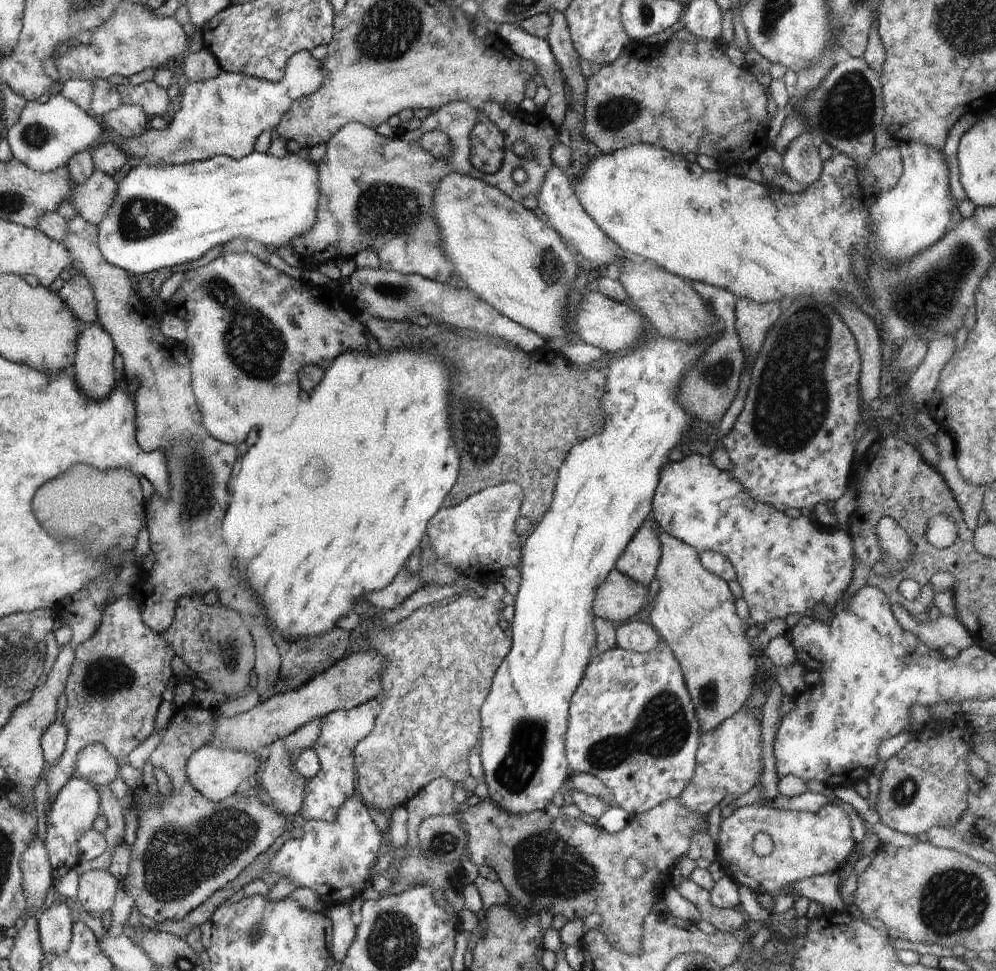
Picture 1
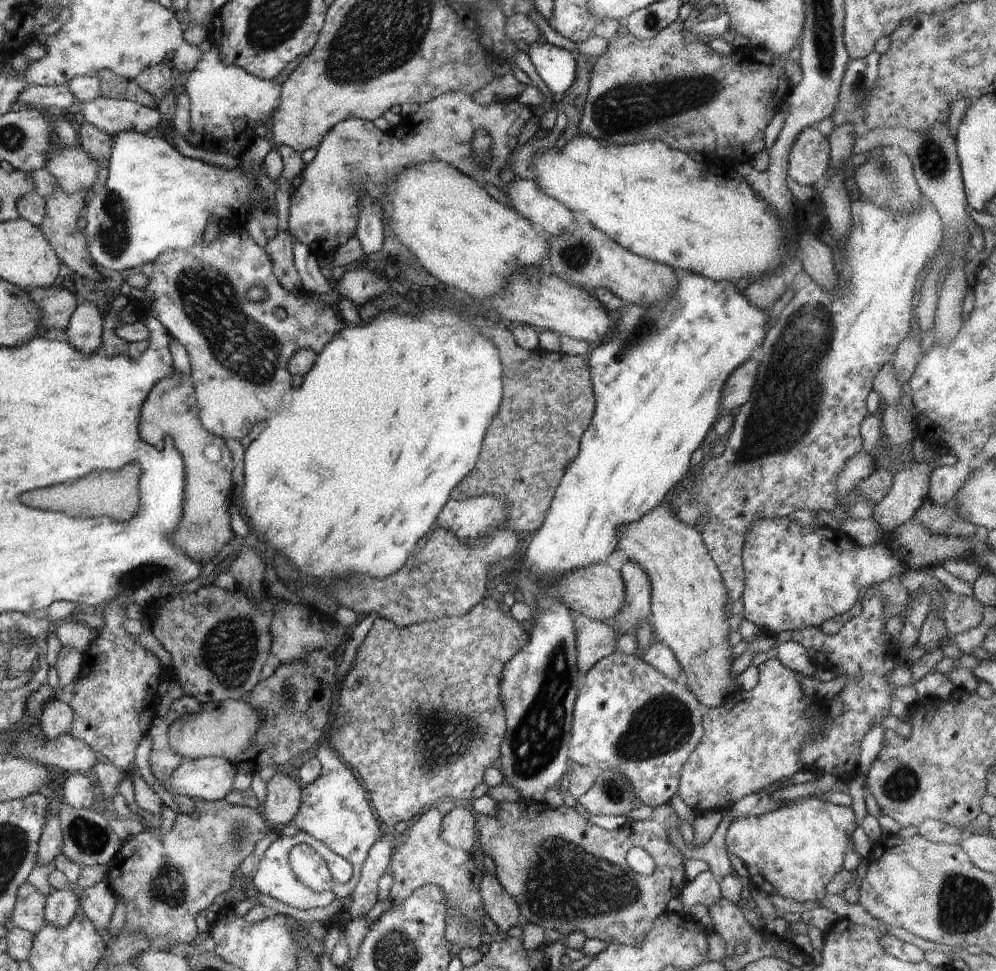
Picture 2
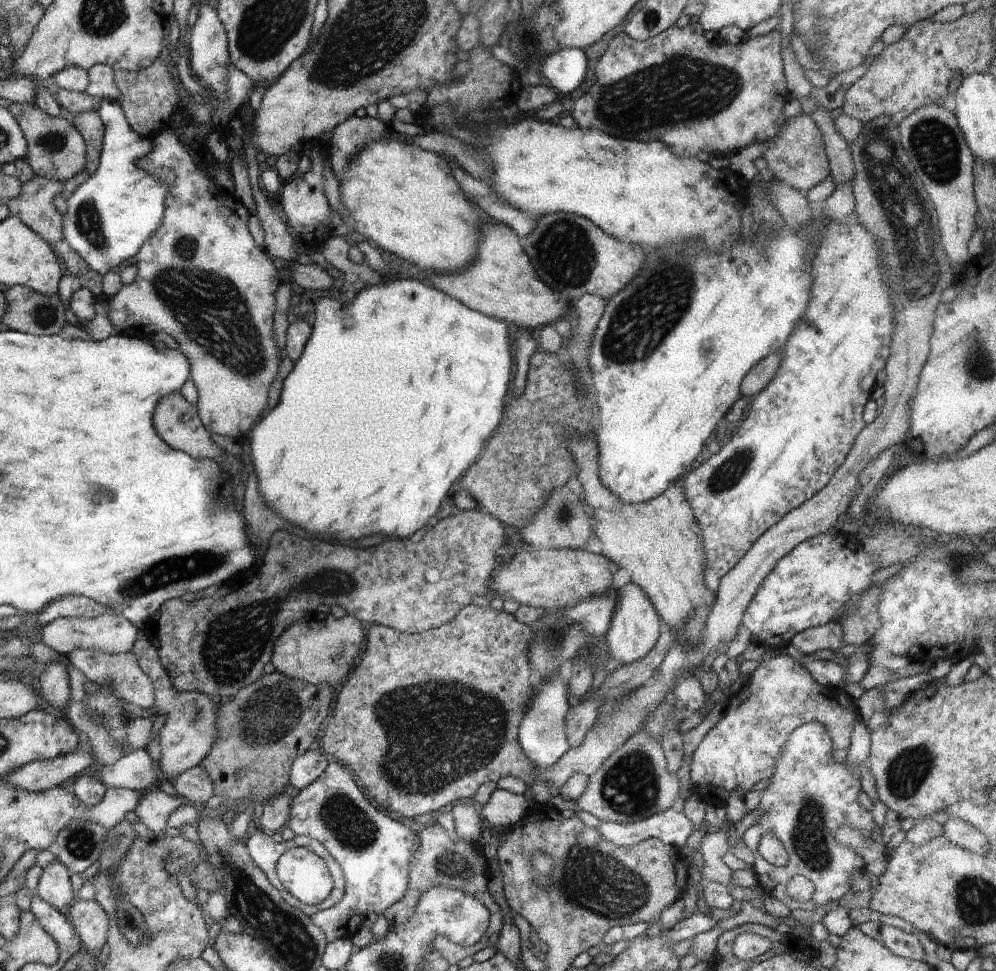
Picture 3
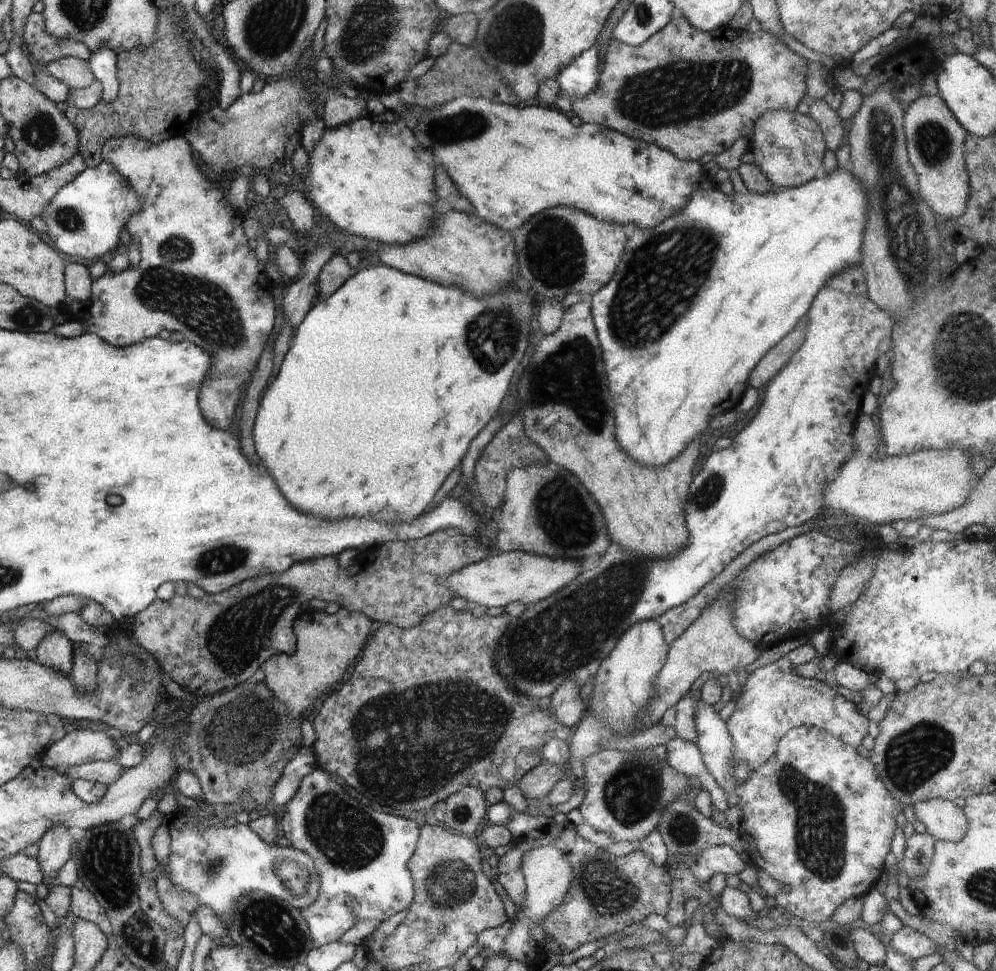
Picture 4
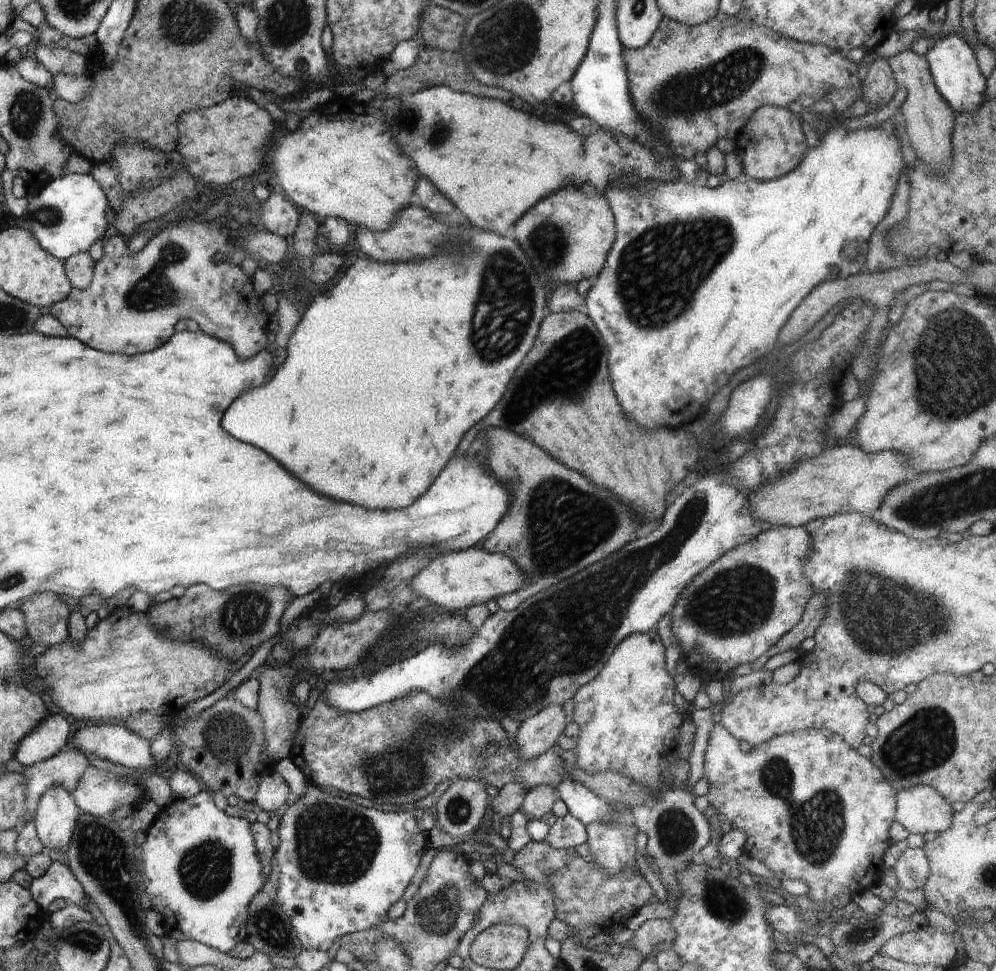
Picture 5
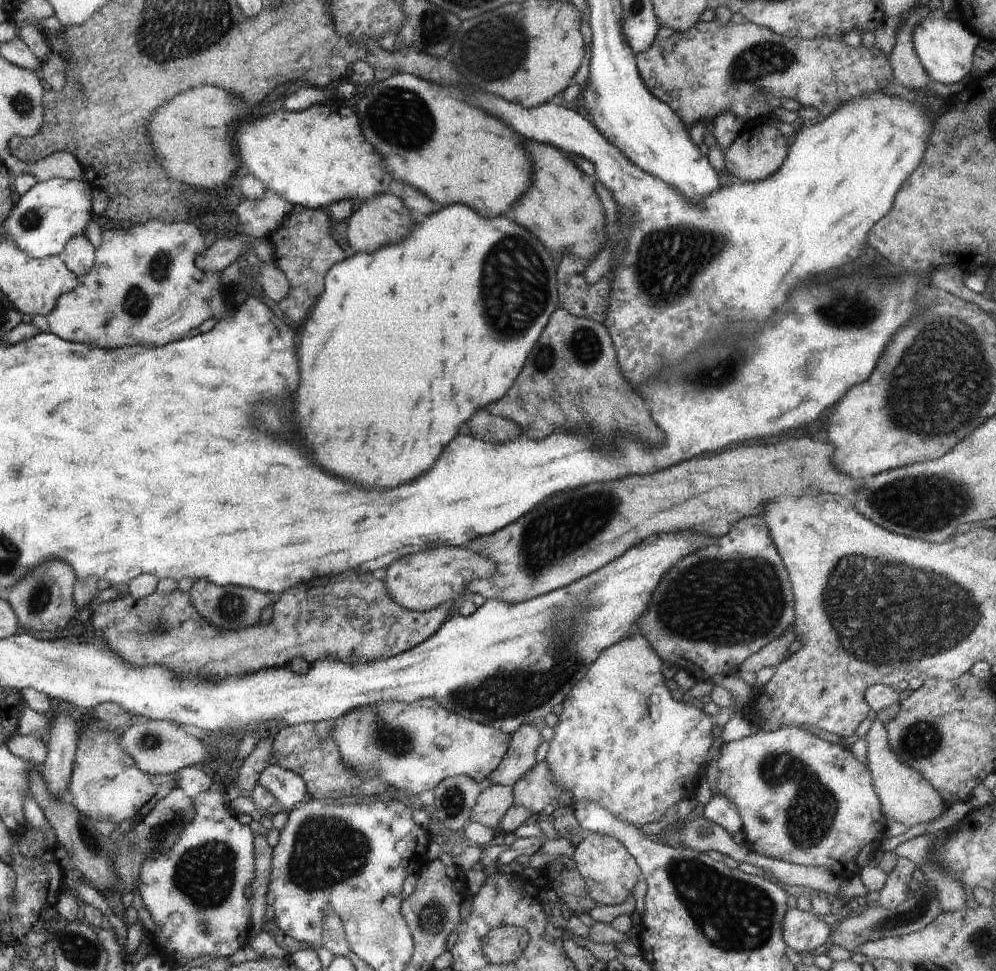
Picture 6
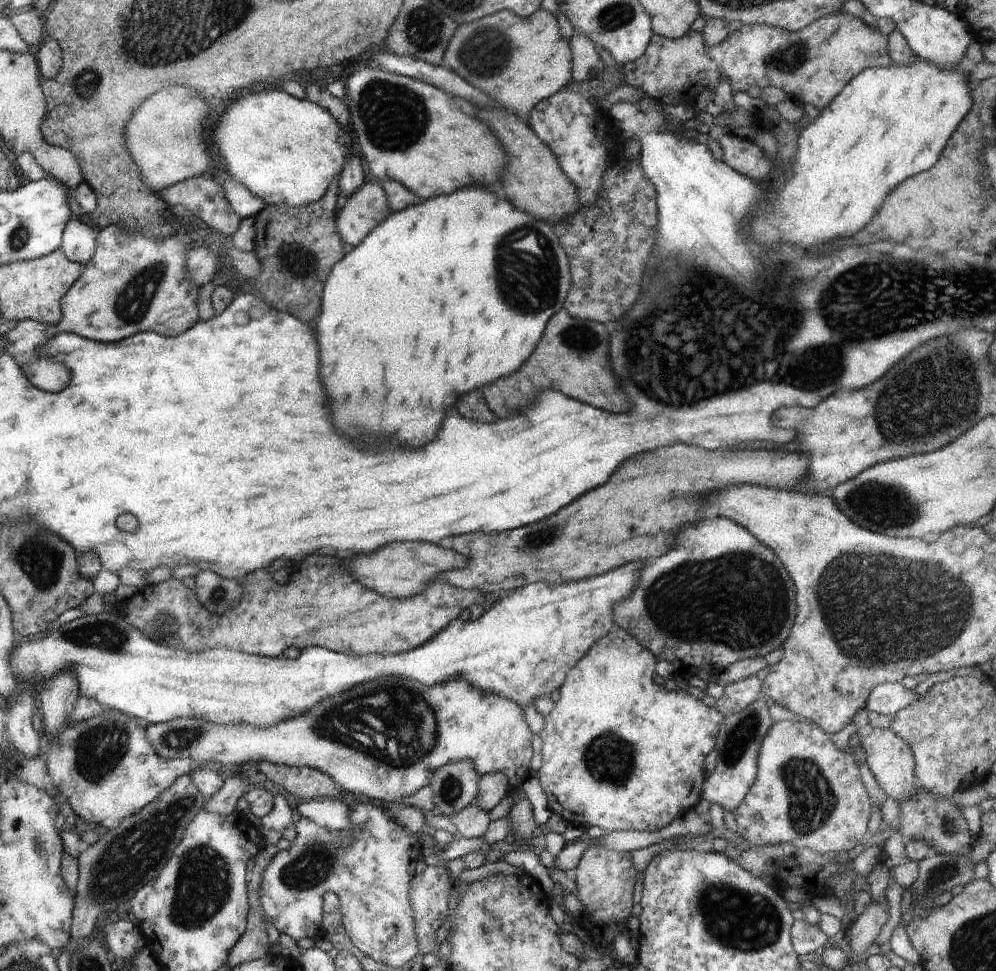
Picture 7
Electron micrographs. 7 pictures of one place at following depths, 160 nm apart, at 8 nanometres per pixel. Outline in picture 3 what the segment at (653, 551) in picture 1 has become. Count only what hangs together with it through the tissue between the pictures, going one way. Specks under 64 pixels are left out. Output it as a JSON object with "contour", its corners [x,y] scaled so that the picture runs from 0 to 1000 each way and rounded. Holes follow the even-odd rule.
{"contour":[[[637,598],[627,601],[619,608],[619,617],[615,624],[611,648],[606,655],[610,674],[612,677],[627,682],[627,685],[647,678],[660,662],[665,647],[667,647],[665,644],[665,639],[657,623],[643,604]]]}

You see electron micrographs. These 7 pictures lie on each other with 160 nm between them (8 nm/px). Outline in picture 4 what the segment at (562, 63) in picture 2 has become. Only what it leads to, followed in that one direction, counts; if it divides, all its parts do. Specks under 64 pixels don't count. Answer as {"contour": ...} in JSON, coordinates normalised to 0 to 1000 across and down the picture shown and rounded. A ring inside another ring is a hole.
{"contour":[[[596,47],[577,58],[574,64],[561,72],[556,81],[564,97],[586,101],[599,90],[601,80],[600,51]]]}

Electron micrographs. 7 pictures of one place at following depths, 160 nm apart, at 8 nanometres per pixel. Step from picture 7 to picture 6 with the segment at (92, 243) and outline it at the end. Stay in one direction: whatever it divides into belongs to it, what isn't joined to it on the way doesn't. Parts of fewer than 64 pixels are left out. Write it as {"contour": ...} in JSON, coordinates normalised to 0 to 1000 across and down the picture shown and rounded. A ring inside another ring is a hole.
{"contour":[[[82,241],[71,245],[59,265],[68,278],[71,278],[78,286],[92,278],[95,271],[95,255]]]}

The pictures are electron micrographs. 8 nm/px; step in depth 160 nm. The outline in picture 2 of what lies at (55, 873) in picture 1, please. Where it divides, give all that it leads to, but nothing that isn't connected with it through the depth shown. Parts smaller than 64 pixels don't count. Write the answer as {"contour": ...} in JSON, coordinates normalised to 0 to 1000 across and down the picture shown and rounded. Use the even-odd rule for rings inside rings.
{"contour":[[[72,796],[61,809],[61,816],[68,830],[75,833],[93,833],[95,819],[100,815],[84,797]]]}

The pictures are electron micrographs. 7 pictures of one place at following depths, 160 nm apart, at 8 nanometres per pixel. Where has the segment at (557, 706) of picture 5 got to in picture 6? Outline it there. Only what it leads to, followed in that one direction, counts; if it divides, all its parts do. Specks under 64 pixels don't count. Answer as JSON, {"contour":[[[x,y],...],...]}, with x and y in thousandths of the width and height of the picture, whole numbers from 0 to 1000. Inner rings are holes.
{"contour":[[[529,746],[513,756],[507,778],[491,797],[494,807],[514,811],[539,786],[538,772],[547,763],[542,757],[543,751]]]}

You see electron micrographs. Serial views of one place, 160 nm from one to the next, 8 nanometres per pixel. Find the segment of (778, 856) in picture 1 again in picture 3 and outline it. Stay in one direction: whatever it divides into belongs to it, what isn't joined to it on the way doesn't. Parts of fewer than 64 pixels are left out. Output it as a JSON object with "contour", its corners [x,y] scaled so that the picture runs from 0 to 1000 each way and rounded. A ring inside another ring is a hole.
{"contour":[[[815,743],[802,748],[792,758],[791,764],[783,771],[782,781],[779,784],[777,797],[774,799],[773,808],[764,815],[762,830],[767,834],[762,849],[753,852],[746,859],[746,868],[757,877],[756,896],[760,902],[762,912],[771,921],[779,924],[795,937],[815,938],[821,933],[827,933],[831,929],[839,929],[852,918],[852,906],[854,902],[866,895],[865,885],[852,873],[839,867],[838,855],[844,849],[852,849],[867,858],[872,864],[876,863],[876,853],[879,847],[876,837],[863,830],[861,817],[863,812],[863,796],[861,790],[851,794],[845,787],[831,785],[838,772],[836,762],[833,760],[829,749],[821,743]],[[767,857],[775,857],[789,873],[792,882],[791,889],[786,893],[780,893],[771,889],[763,882],[760,871]],[[805,901],[811,904],[817,911],[817,921],[809,929],[797,927],[790,920],[790,912],[796,902]]]}

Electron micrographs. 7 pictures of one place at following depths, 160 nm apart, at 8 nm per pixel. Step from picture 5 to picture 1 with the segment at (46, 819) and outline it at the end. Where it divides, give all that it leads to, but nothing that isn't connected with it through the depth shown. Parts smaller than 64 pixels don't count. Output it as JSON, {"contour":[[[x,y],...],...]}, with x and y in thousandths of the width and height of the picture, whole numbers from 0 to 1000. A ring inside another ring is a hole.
{"contour":[[[63,926],[38,945],[39,970],[45,984],[63,984],[68,978],[74,952],[71,933]]]}

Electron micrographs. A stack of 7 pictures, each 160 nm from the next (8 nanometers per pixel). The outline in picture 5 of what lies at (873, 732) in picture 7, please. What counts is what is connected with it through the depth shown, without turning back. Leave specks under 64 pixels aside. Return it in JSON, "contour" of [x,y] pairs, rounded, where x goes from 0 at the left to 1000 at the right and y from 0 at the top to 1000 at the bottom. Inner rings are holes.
{"contour":[[[932,808],[899,816],[901,831],[899,844],[912,857],[921,860],[943,859],[957,850],[959,835]]]}

